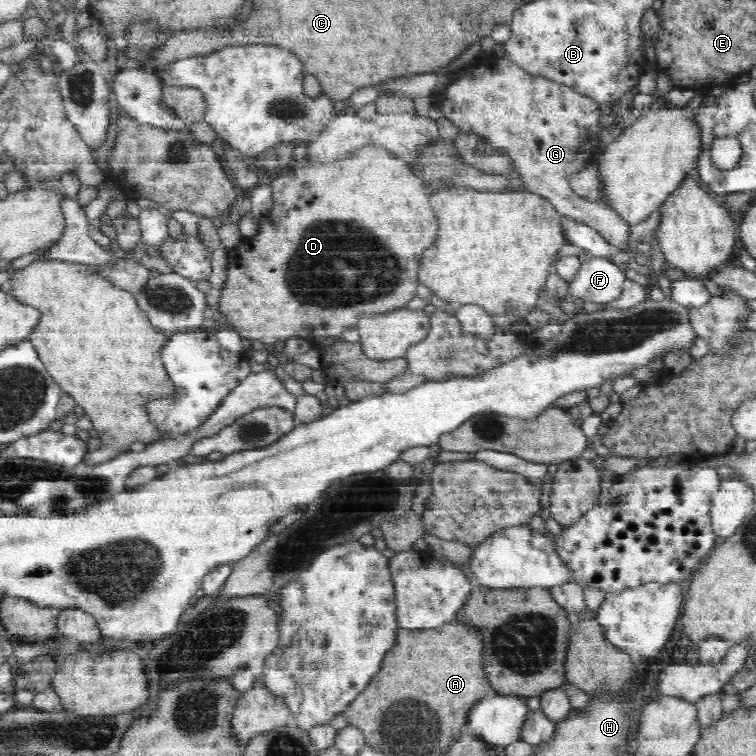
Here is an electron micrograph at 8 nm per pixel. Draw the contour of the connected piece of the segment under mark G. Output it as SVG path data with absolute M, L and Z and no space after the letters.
M508 57L496 59L490 64L480 64L474 70L468 70L458 80L447 84L445 88L433 96L433 104L442 112L446 120L450 120L462 133L474 133L484 137L490 144L501 148L509 156L513 170L518 172L519 180L523 180L523 188L535 195L547 198L553 207L570 220L578 220L594 228L602 235L614 250L630 251L626 248L630 226L604 202L592 202L578 196L568 182L569 177L582 168L586 168L592 158L603 153L600 136L602 113L595 100L576 92L569 86L558 84L552 80L529 74Z

